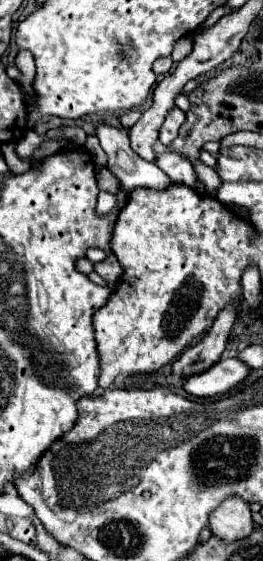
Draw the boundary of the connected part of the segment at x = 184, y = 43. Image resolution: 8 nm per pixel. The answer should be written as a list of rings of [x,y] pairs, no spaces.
[[[181,37],[181,39],[175,43],[175,47],[173,47],[171,59],[173,59],[175,63],[179,63],[181,59],[185,59],[185,57],[191,53],[191,49],[193,49],[193,41],[191,41],[189,37]]]

